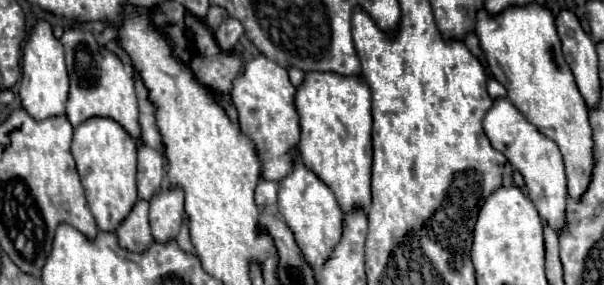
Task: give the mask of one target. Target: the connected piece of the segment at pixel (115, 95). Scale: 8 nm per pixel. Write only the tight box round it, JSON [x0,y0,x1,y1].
[62,29,142,143]

